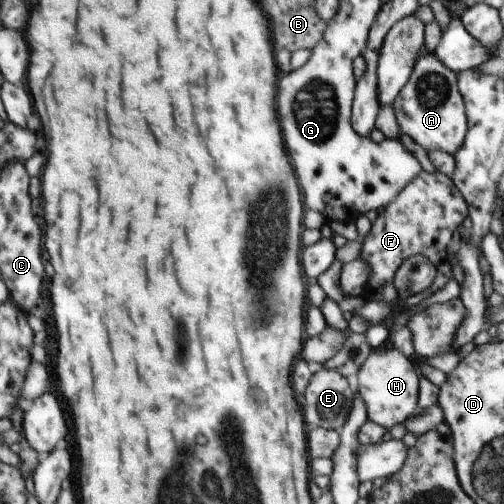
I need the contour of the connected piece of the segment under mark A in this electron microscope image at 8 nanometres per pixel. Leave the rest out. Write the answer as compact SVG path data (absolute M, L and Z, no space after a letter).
M433 53L419 57L407 84L392 102L399 130L426 152L447 151L450 155L461 146L466 133L464 102L457 88L455 72L449 70Z

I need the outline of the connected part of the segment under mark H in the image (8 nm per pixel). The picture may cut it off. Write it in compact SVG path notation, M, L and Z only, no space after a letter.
M396 349L371 350L356 372L356 377L358 396L364 402L369 421L382 426L387 431L395 424L407 422L415 414L419 406L420 378L417 378L411 362Z

